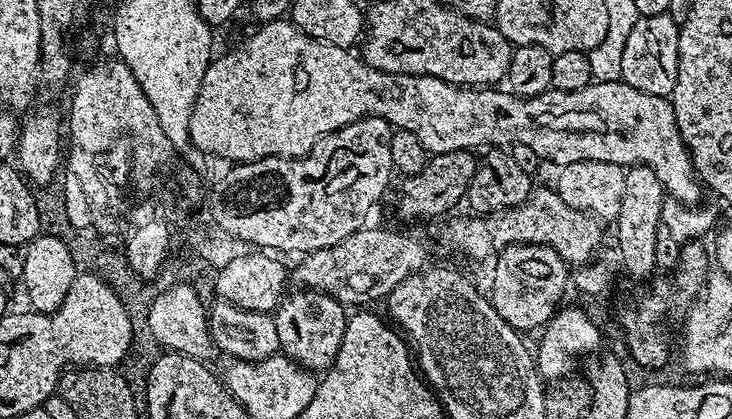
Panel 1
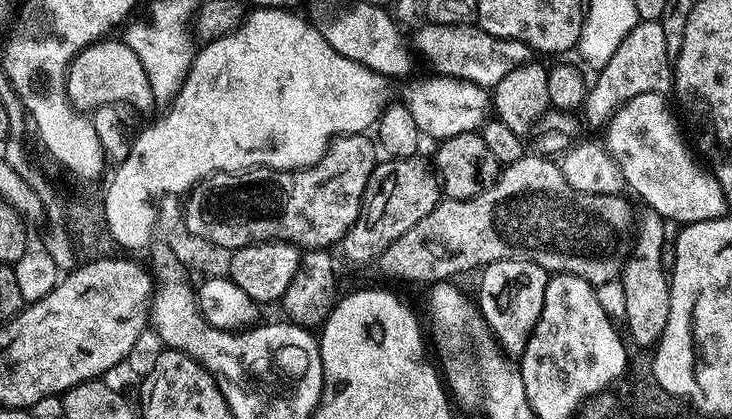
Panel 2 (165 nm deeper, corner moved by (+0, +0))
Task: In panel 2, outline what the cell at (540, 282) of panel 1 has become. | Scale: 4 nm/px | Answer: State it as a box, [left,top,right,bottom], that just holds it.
[478,260,549,358]

